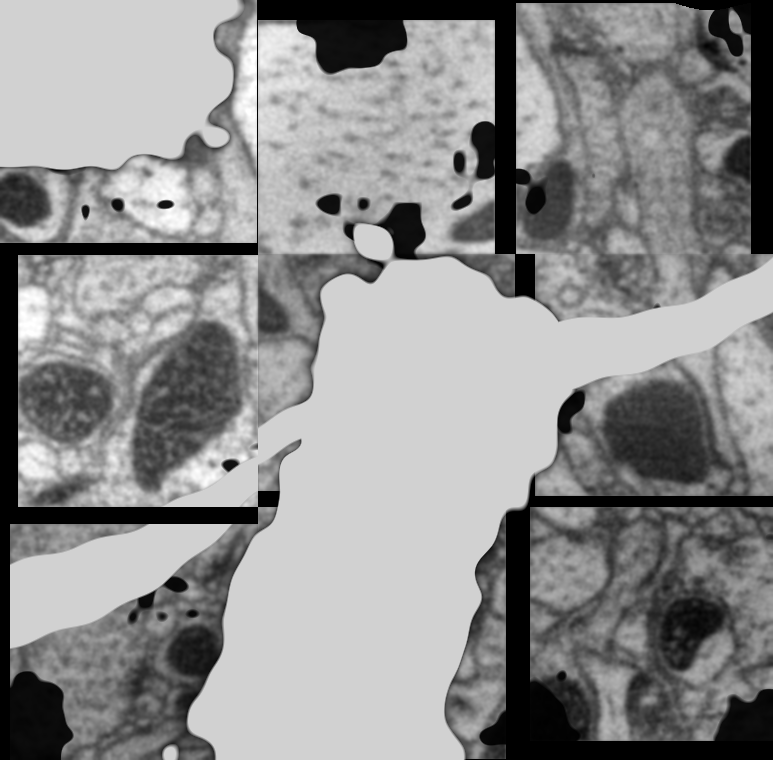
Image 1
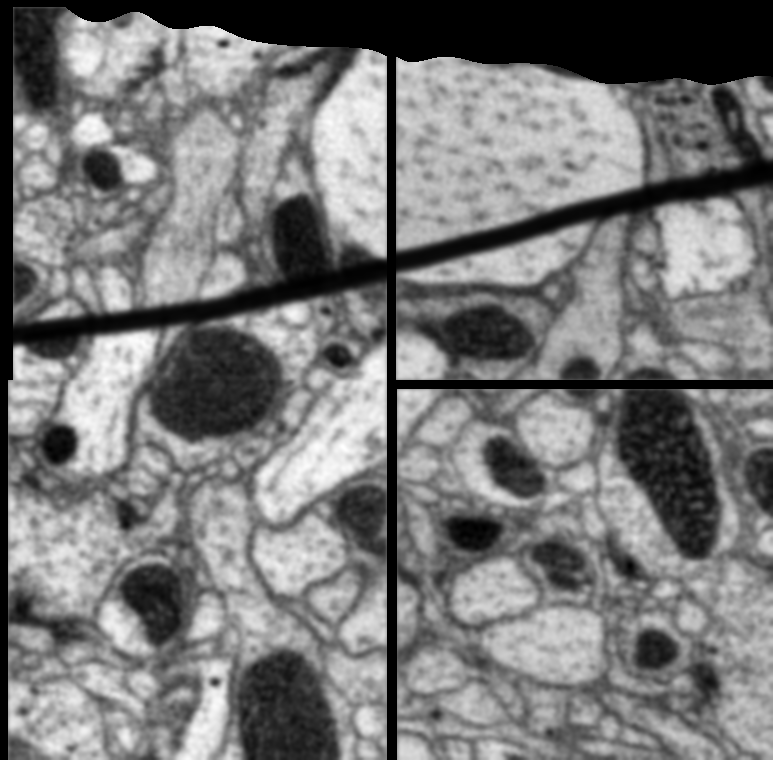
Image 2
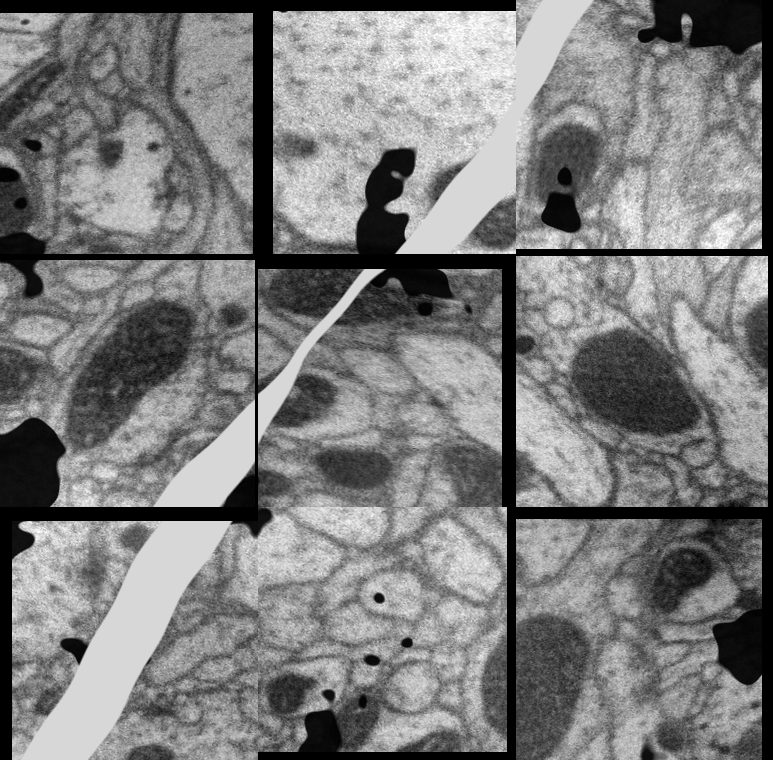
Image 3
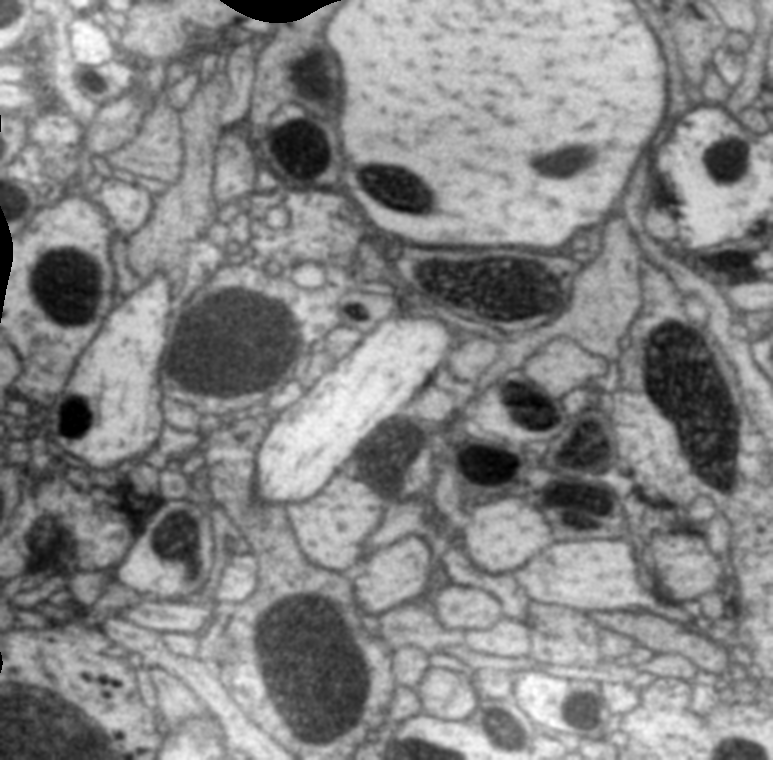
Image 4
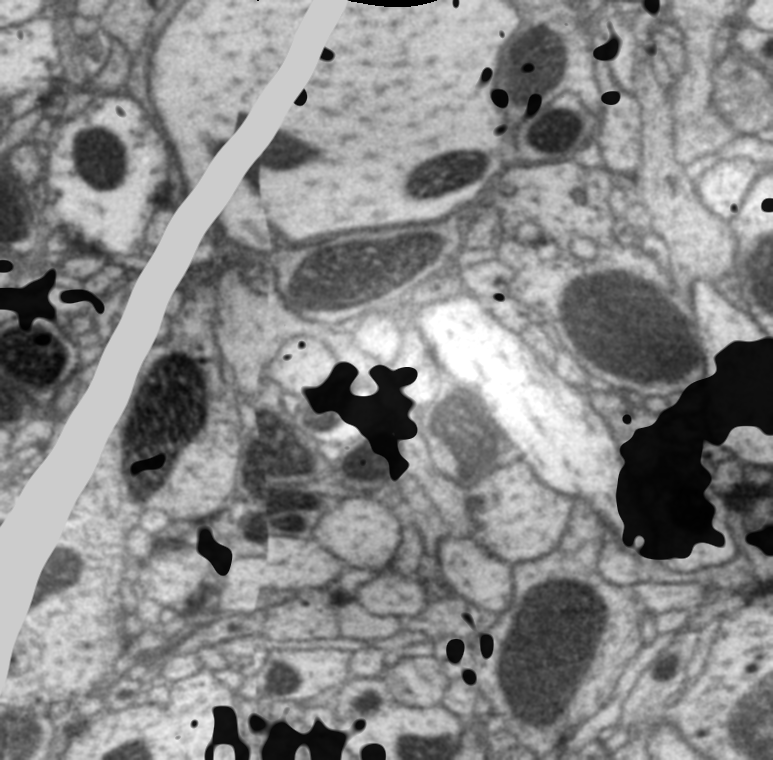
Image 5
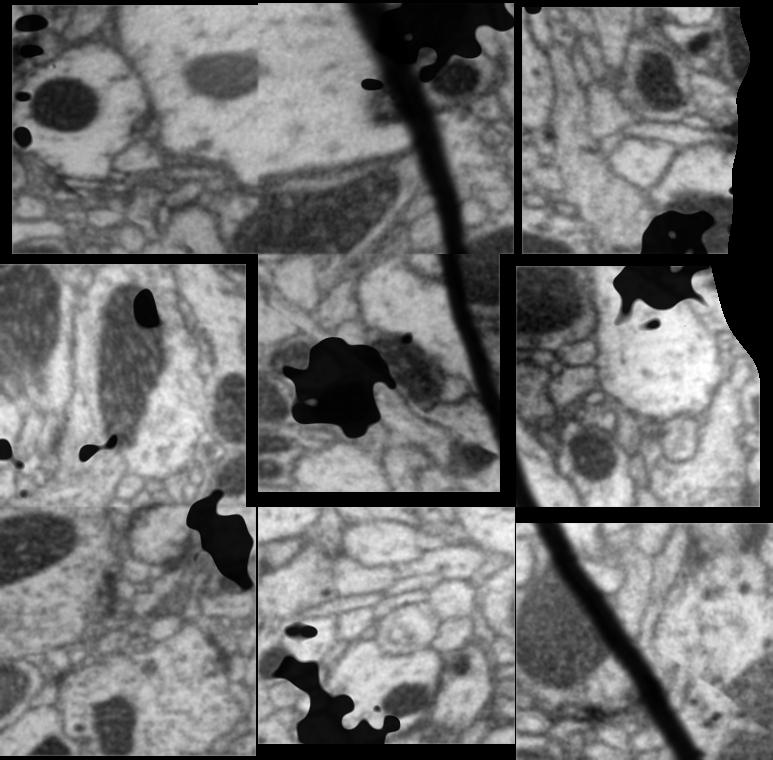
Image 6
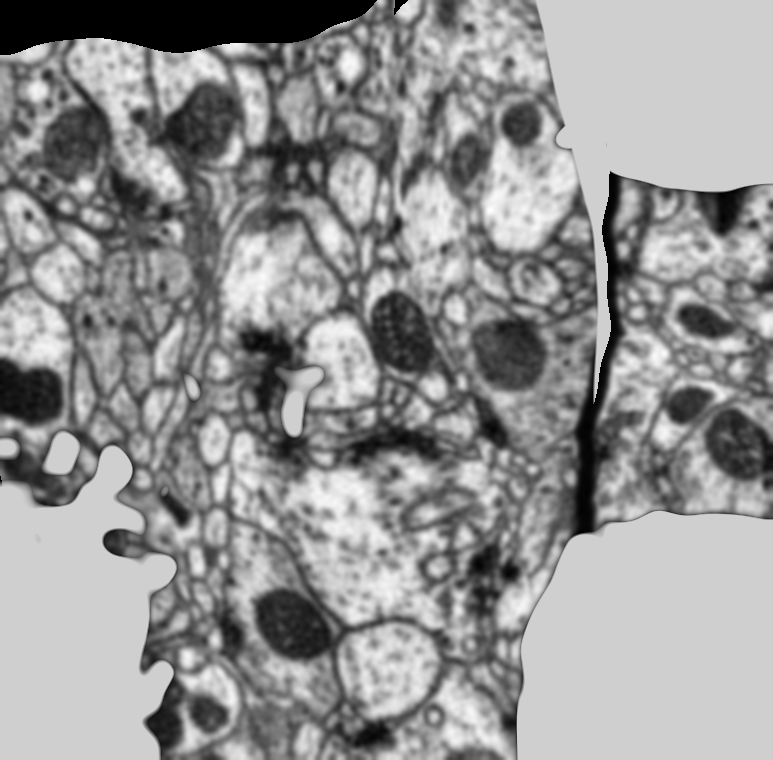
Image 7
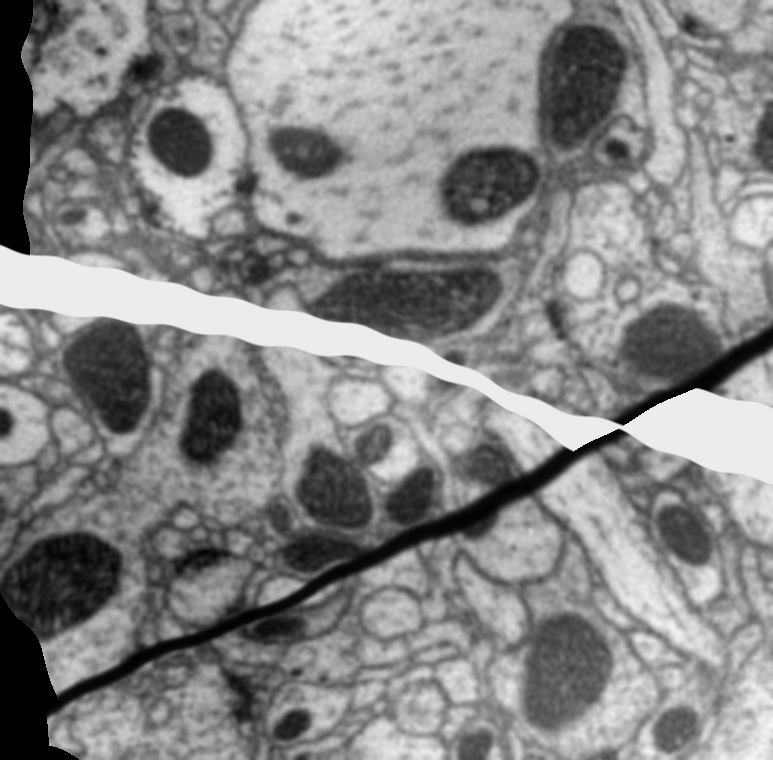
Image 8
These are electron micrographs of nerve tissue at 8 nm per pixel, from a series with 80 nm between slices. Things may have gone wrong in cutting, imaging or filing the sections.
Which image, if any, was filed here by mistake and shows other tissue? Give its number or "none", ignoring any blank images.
7

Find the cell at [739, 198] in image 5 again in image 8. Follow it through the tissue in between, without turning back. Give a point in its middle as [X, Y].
[756, 220]

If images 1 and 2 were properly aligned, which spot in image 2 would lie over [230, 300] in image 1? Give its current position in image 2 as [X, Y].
[631, 341]

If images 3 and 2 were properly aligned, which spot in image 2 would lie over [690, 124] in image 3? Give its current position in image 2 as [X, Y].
[193, 200]

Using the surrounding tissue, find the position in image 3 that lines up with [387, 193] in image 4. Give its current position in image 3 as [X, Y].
[505, 235]

